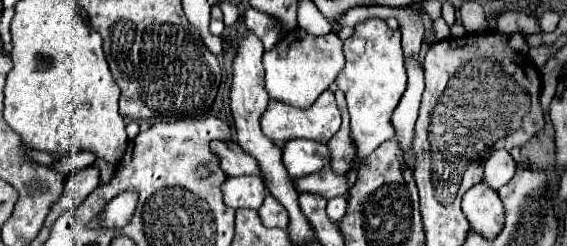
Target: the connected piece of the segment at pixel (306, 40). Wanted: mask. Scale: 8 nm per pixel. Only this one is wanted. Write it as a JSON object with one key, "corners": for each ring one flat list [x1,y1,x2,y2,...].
{"corners":[[292,30,272,50,264,52,262,62,266,70,266,92,270,98,290,106,308,108,334,82,346,58,336,34,312,36,306,30]]}

